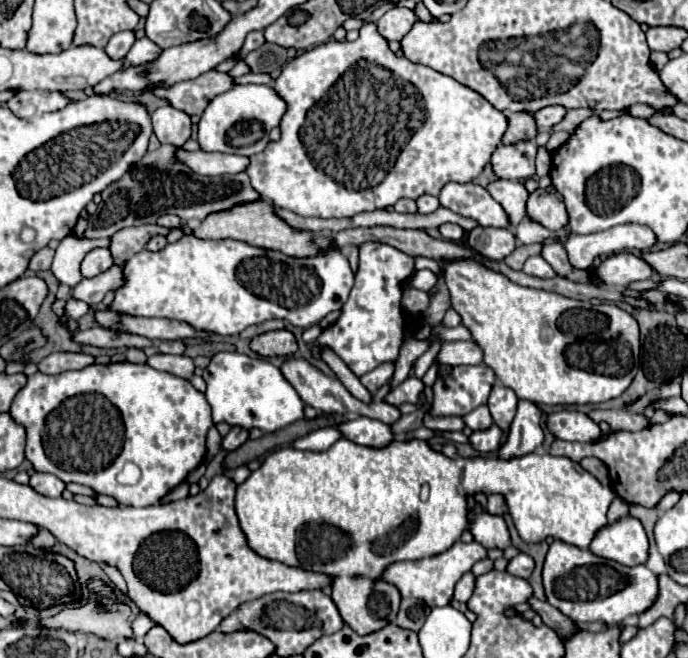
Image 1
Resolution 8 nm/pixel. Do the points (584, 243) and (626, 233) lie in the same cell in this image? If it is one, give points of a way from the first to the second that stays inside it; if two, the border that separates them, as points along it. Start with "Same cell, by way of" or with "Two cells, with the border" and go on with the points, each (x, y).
Same cell, by way of (599, 240)

